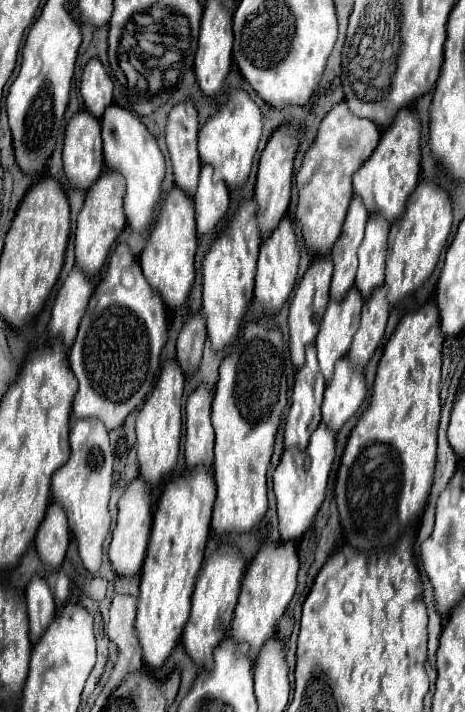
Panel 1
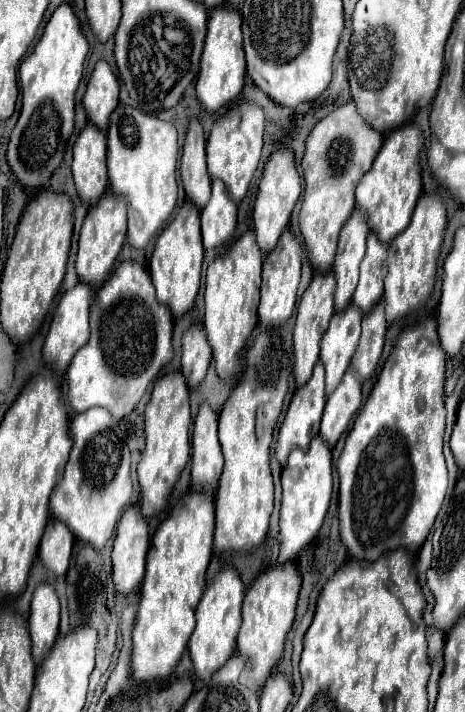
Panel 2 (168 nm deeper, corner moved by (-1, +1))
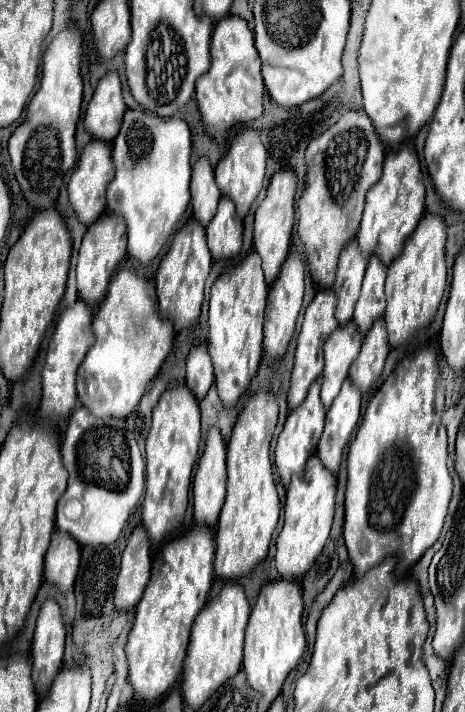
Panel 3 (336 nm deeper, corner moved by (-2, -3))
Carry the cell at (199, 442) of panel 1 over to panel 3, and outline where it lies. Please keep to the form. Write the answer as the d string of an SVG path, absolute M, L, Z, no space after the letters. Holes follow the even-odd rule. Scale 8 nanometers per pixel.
M210 428L200 456L194 482L194 520L198 524L216 526L226 494L226 442L218 428Z

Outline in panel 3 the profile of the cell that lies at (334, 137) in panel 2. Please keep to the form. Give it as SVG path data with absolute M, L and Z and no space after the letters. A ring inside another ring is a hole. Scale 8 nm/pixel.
M366 112L342 114L336 124L310 140L306 148L306 182L298 200L298 234L306 250L312 280L320 288L332 288L342 246L356 236L364 194L382 176L384 146Z

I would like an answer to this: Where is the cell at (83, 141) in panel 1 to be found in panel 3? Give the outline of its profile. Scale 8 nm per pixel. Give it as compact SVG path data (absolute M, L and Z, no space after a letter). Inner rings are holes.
M92 140L84 146L78 164L70 176L68 182L68 196L70 196L70 204L76 212L76 218L90 226L106 208L106 186L110 184L110 180L114 178L114 164L112 164L112 150L104 140Z

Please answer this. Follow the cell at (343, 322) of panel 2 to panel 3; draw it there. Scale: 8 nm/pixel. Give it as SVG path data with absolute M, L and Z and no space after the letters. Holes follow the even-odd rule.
M350 320L338 326L324 344L324 382L322 382L322 404L330 408L332 400L338 396L342 382L348 378L348 368L356 360L362 346L362 332Z

